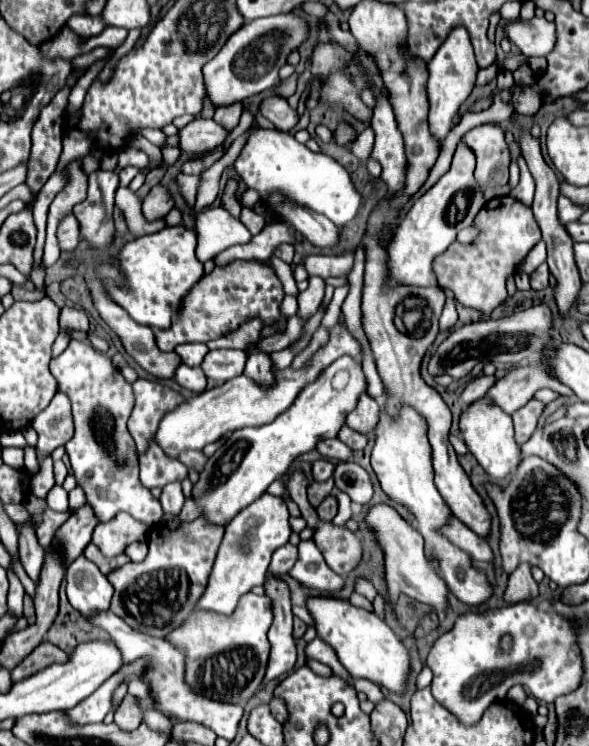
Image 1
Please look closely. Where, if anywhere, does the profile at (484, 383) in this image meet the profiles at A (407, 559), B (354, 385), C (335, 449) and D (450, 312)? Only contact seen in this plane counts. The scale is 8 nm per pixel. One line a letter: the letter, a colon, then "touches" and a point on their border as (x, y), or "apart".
A: apart
B: apart
C: apart
D: apart

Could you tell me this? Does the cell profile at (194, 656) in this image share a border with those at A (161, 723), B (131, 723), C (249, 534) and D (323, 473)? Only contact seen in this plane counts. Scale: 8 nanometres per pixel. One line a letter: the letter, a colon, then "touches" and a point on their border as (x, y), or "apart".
A: apart
B: apart
C: touches (223, 613)
D: apart

